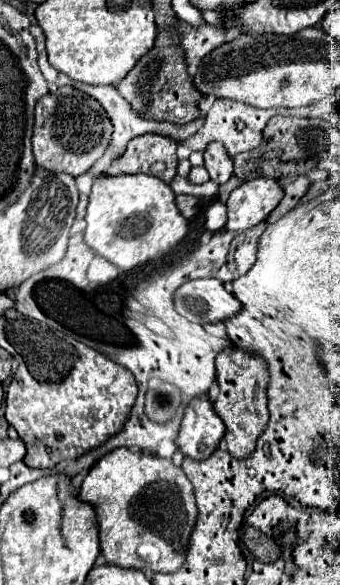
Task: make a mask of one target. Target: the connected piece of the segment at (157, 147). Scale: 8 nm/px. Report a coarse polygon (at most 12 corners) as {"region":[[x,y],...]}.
{"region":[[144,134],[104,174],[148,174],[170,184],[178,144]]}

